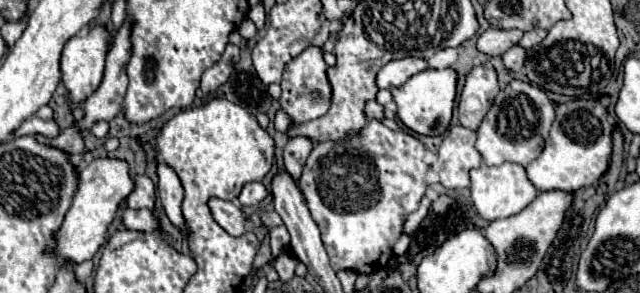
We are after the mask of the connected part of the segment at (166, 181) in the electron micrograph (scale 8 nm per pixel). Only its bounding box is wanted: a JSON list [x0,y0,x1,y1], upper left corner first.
[157,161,185,229]

